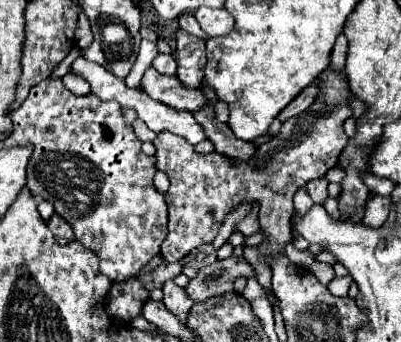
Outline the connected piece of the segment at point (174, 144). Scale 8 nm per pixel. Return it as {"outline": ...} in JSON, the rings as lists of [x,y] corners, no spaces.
{"outline":[[[327,67],[317,81],[319,95],[315,97],[313,105],[301,115],[287,119],[273,139],[257,145],[253,159],[243,161],[221,153],[201,155],[183,137],[167,131],[155,137],[155,169],[169,177],[169,189],[165,193],[169,209],[169,235],[161,247],[165,261],[181,261],[197,247],[211,243],[227,213],[241,203],[257,203],[260,231],[266,234],[266,238],[259,245],[245,247],[244,258],[253,266],[259,285],[273,295],[272,272],[264,257],[283,253],[283,245],[291,241],[289,221],[293,213],[293,195],[309,181],[325,177],[325,173],[337,165],[339,155],[349,141],[343,131],[343,123],[351,117],[349,101],[353,99],[353,93],[349,89],[345,71]]]}

